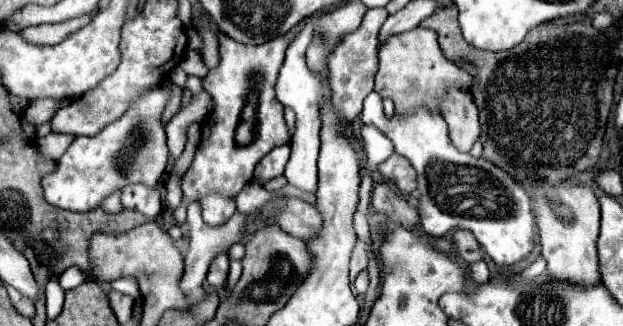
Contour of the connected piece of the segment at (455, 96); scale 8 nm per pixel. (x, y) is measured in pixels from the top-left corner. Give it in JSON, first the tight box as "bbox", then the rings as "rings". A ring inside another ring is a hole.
{"bbox":[442,89,480,151],"rings":[[[452,89],[442,101],[442,117],[448,123],[450,139],[460,151],[470,151],[480,137],[478,109],[472,97],[460,89]]]}

